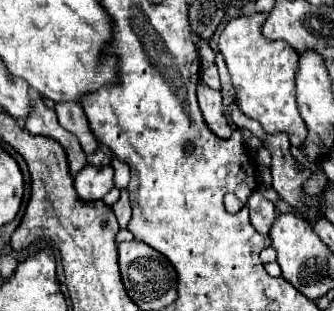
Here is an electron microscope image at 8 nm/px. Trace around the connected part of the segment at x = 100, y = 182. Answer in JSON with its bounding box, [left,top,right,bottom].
[74,166,114,202]

